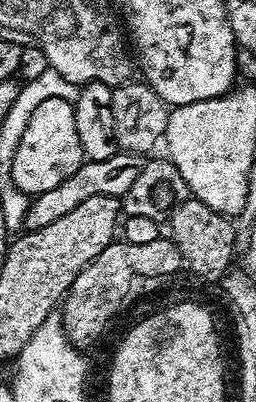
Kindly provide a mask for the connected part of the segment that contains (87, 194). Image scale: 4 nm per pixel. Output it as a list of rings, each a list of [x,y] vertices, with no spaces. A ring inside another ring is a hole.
[[[117,153],[106,157],[106,161],[89,159],[81,163],[79,169],[70,173],[70,177],[66,177],[66,181],[54,185],[54,189],[46,189],[46,193],[35,196],[29,202],[23,230],[46,229],[46,225],[58,221],[58,217],[70,213],[70,209],[82,205],[82,201],[87,201],[90,197],[102,197],[103,195],[123,197],[130,189],[130,185],[134,185],[134,181],[144,167],[145,162],[145,156],[140,153]]]

